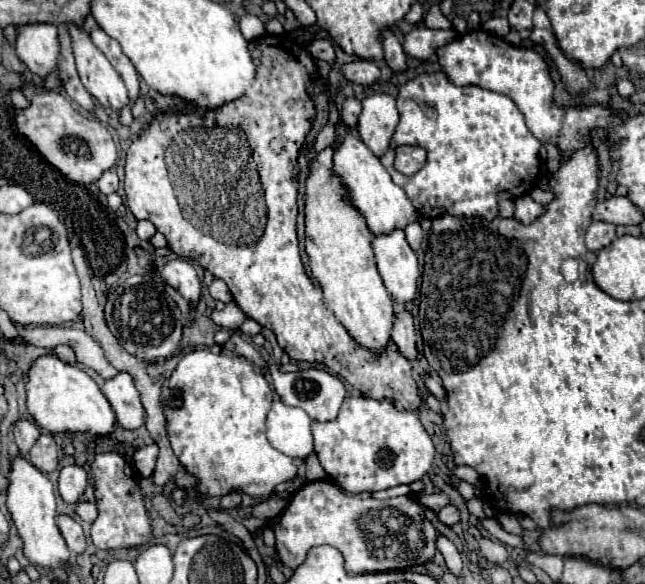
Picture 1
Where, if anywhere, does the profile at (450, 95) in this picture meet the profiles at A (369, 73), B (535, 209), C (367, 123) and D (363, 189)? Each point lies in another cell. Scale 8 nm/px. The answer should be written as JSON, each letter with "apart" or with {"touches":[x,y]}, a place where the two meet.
{"A":"apart","B":{"touches":[521,197]},"C":{"touches":[394,128]},"D":{"touches":[399,186]}}

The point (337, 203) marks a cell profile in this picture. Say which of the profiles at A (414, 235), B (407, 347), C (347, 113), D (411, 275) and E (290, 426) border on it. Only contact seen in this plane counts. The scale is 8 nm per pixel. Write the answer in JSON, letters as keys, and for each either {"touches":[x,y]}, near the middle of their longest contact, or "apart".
{"A":"apart","B":{"touches":[392,323]},"C":"apart","D":{"touches":[380,274]},"E":"apart"}

